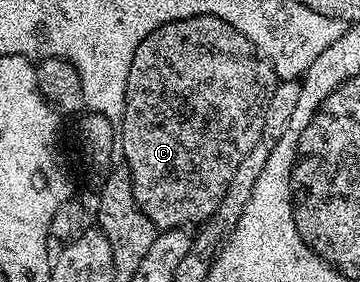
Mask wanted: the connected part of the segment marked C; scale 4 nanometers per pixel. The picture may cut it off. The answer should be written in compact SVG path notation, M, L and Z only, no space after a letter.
M213 16L182 18L169 24L161 24L158 30L142 38L138 50L134 50L134 62L130 62L130 78L126 78L126 110L122 119L118 121L118 152L119 155L124 155L123 163L132 176L134 198L138 206L144 211L146 218L154 222L158 230L199 226L216 213L222 198L226 198L226 188L230 186L230 178L234 178L242 158L246 158L246 154L254 150L258 138L262 138L262 126L266 122L266 106L270 106L270 98L277 83L278 77L272 65L257 52L256 47L241 32L234 30L230 22L222 22L222 18Z

